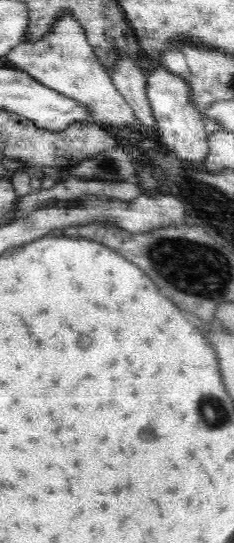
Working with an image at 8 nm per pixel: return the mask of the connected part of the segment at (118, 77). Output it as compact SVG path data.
M119 57L112 66L110 77L119 93L134 111L138 123L156 127L157 121L151 113L145 95L146 72L139 67L137 60L131 57Z

